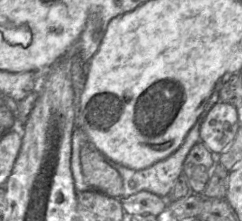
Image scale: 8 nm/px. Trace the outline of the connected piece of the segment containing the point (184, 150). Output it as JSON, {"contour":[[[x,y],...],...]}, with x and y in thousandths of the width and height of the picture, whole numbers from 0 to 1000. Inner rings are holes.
{"contour":[[[826,520],[752,656],[719,692],[599,765],[537,765],[471,733],[417,688],[401,688],[417,719],[475,760],[500,792],[508,819],[500,896],[595,860],[690,905],[731,805],[756,783],[756,742],[777,692],[826,638],[826,570],[851,525]]]}

